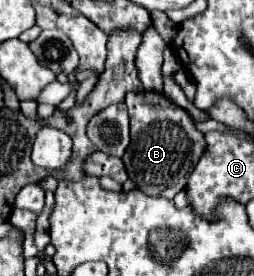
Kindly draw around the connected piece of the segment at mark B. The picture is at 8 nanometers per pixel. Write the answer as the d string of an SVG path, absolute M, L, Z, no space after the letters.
M128 92L126 106L130 112L130 146L122 160L130 180L148 196L174 198L190 178L190 172L204 154L206 140L198 132L190 112L168 100L162 92Z

